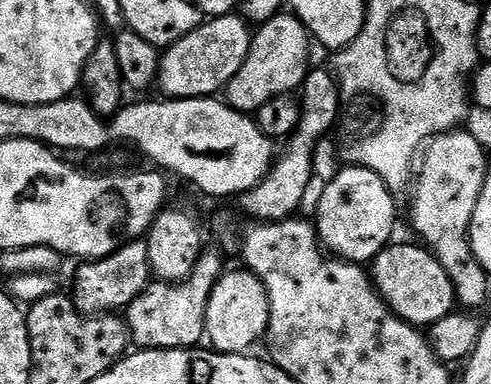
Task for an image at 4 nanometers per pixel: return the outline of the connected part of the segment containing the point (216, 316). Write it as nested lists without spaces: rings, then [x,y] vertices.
[[[246,269],[228,270],[220,275],[207,309],[206,338],[216,352],[237,355],[250,352],[255,342],[267,334],[269,325],[269,297],[261,280]]]

